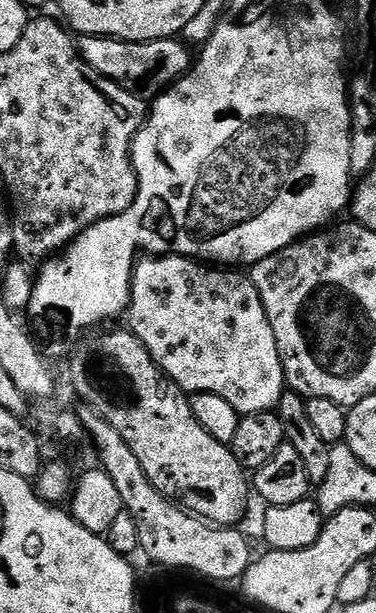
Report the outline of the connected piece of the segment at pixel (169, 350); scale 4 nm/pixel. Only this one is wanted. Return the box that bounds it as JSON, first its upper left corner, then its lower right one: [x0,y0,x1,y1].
[125,256,285,416]

